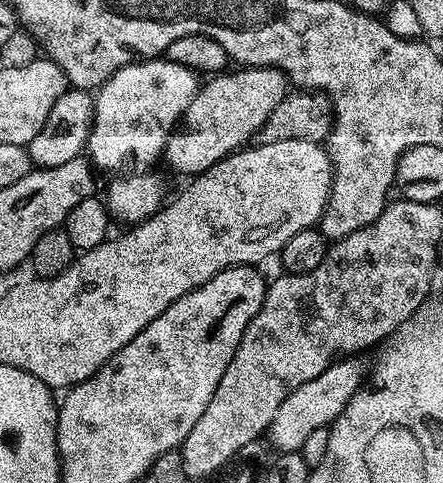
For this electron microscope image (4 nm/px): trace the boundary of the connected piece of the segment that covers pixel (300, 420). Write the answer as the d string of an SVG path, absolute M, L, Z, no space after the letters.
M361 354L346 356L337 360L319 378L311 378L311 382L303 382L299 390L291 390L287 398L283 398L283 406L279 406L279 414L273 420L271 437L281 452L300 452L303 441L315 430L329 428L342 410L351 402L351 398L366 383L365 359Z

